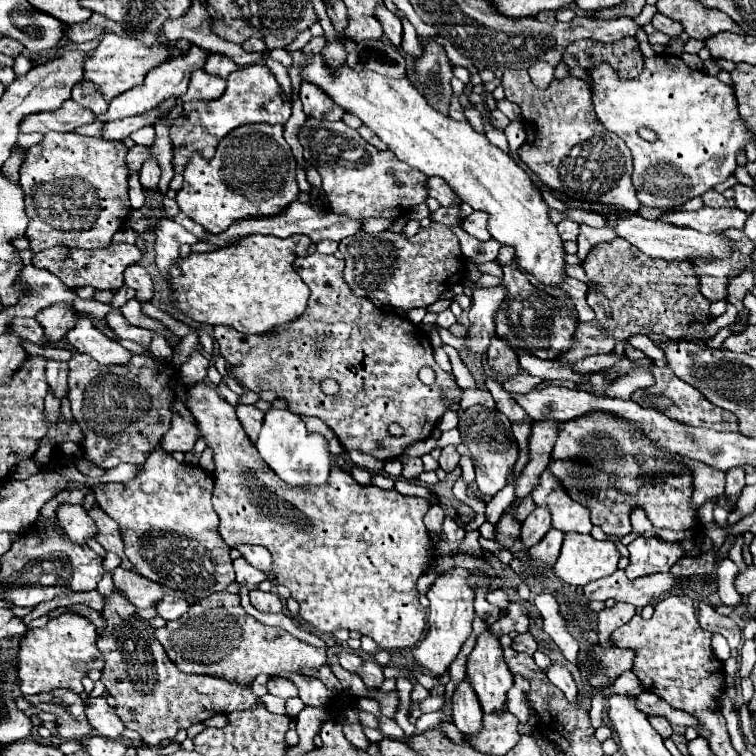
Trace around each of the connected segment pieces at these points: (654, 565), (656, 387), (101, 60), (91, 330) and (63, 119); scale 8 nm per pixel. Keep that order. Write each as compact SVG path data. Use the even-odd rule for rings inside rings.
M638 537L628 545L630 565L626 567L626 575L630 579L638 579L650 573L668 573L676 561L686 557L686 551L680 549L678 541L664 541L656 537Z
M652 363L652 365L648 365L648 369L652 371L656 383L654 383L652 387L642 389L642 391L644 391L646 397L648 397L648 395L664 395L666 399L670 399L670 401L672 401L672 407L668 407L668 409L664 411L664 413L668 413L668 417L680 419L680 421L684 421L684 423L688 423L688 425L692 425L692 427L710 427L710 429L714 429L714 431L738 431L736 417L734 417L730 411L712 405L698 389L694 389L694 387L690 387L688 383L684 383L682 379L678 379L668 367L658 367L658 365Z
M106 33L100 39L100 45L90 51L90 57L86 57L82 61L82 67L84 67L82 79L94 83L98 87L98 91L102 93L102 97L110 103L116 95L124 93L126 89L132 89L134 85L140 85L150 69L154 69L160 63L170 59L170 53L172 51L168 49L168 45L152 45L152 47L148 47L142 41L126 39L126 37L120 37L116 33Z
M88 317L78 319L78 323L66 333L66 339L78 353L94 357L100 365L120 365L132 357L128 349L124 349L120 343L110 341L110 337L106 337L102 329L98 329Z
M66 99L62 107L54 111L42 111L24 117L24 121L20 123L20 133L42 133L42 135L46 135L48 131L68 133L92 121L96 121L96 115L90 109L84 109L72 99Z

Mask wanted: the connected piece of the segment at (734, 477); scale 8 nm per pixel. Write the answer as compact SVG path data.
M734 467L726 471L726 495L736 501L744 487L744 467Z

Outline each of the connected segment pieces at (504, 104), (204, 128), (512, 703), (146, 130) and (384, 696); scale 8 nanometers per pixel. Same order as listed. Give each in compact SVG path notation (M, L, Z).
M502 99L502 101L498 101L498 109L508 117L508 119L512 119L512 121L518 121L520 117L522 117L522 113L520 113L520 107L516 105L516 103L512 103L512 101L508 101L508 99Z
M266 65L240 67L228 75L228 87L220 99L211 101L197 100L182 105L182 115L172 123L170 139L174 145L174 171L182 173L192 151L200 151L206 159L214 155L216 145L224 135L228 135L238 125L246 123L280 123L284 125L290 117L290 101L286 101L276 77Z
M516 675L516 689L510 689L506 693L506 711L514 713L520 723L528 723L528 717L530 717L530 705L526 699L528 689L530 689L528 681Z
M152 125L142 127L140 131L134 131L130 137L132 137L132 141L138 143L138 145L152 145L152 143L154 143L154 127L152 127Z
M370 689L370 697L376 699L376 701L380 701L382 713L386 717L394 717L396 707L398 707L398 693L396 691L392 691L392 693L378 693L376 689Z

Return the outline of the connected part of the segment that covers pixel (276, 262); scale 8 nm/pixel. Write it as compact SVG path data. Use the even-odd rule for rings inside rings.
M250 235L240 243L216 249L210 253L190 253L186 259L178 259L182 275L172 279L174 299L178 307L194 321L206 325L230 325L240 333L268 333L276 327L300 317L308 303L308 285L294 271L294 259L302 253L312 253L314 243L310 237L270 237L270 235Z

